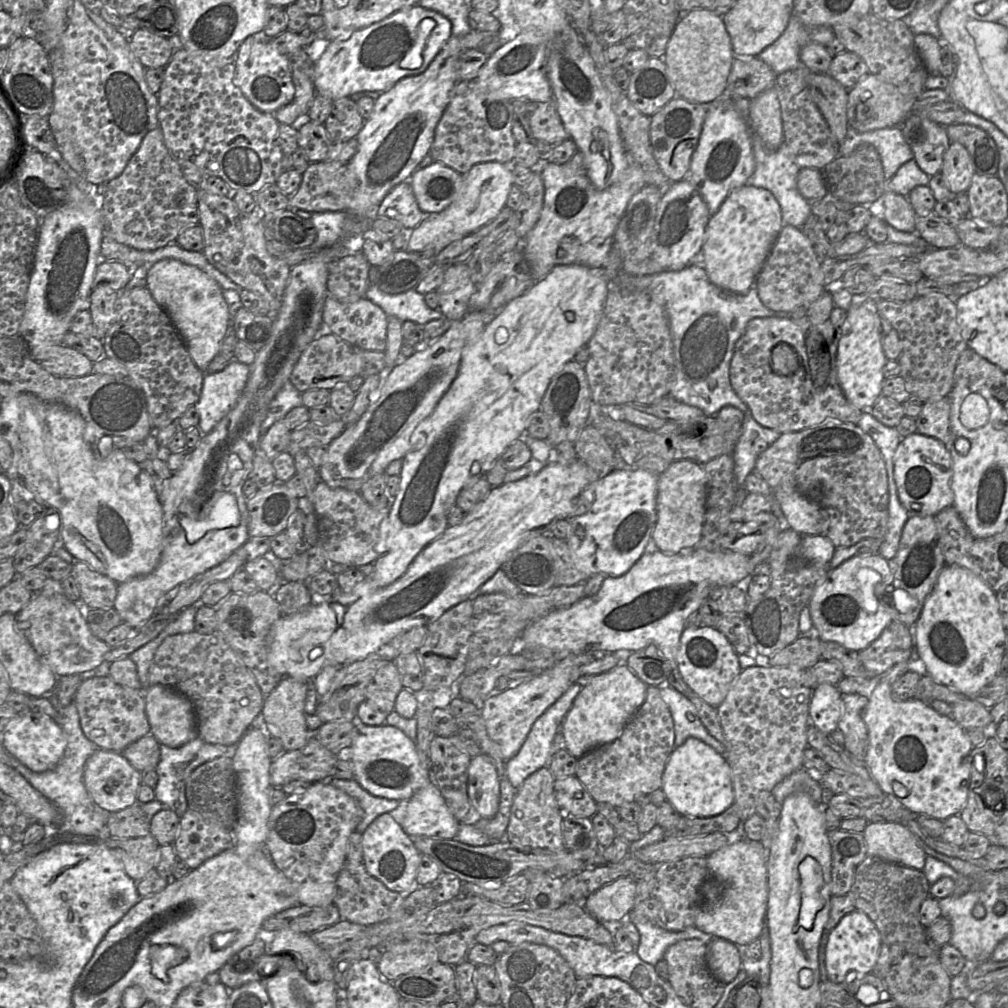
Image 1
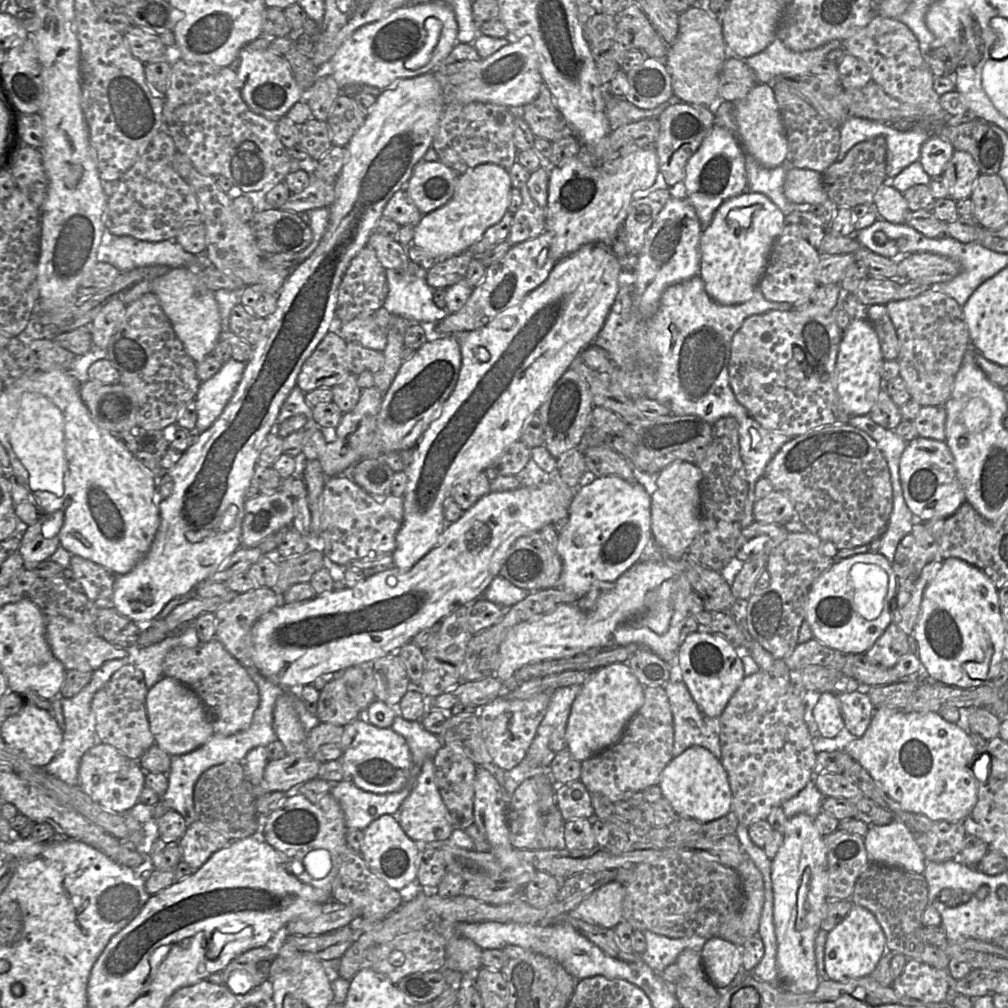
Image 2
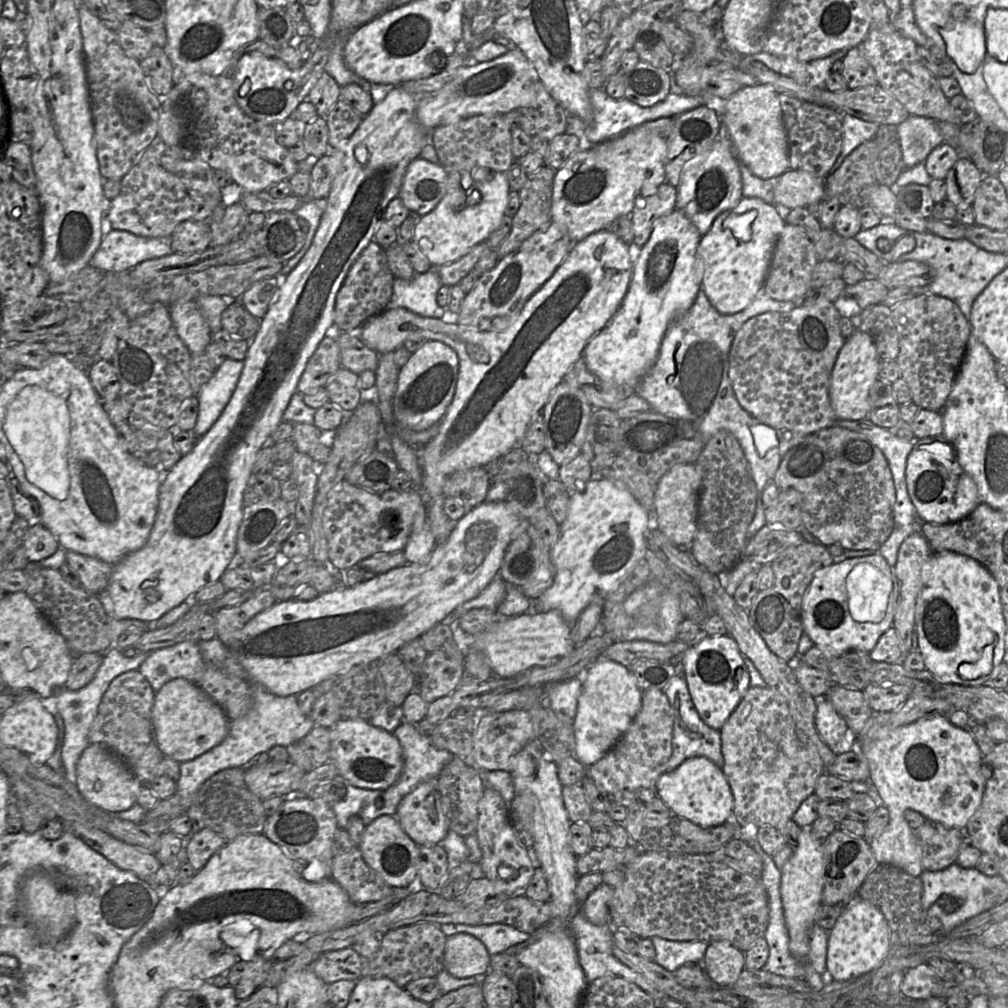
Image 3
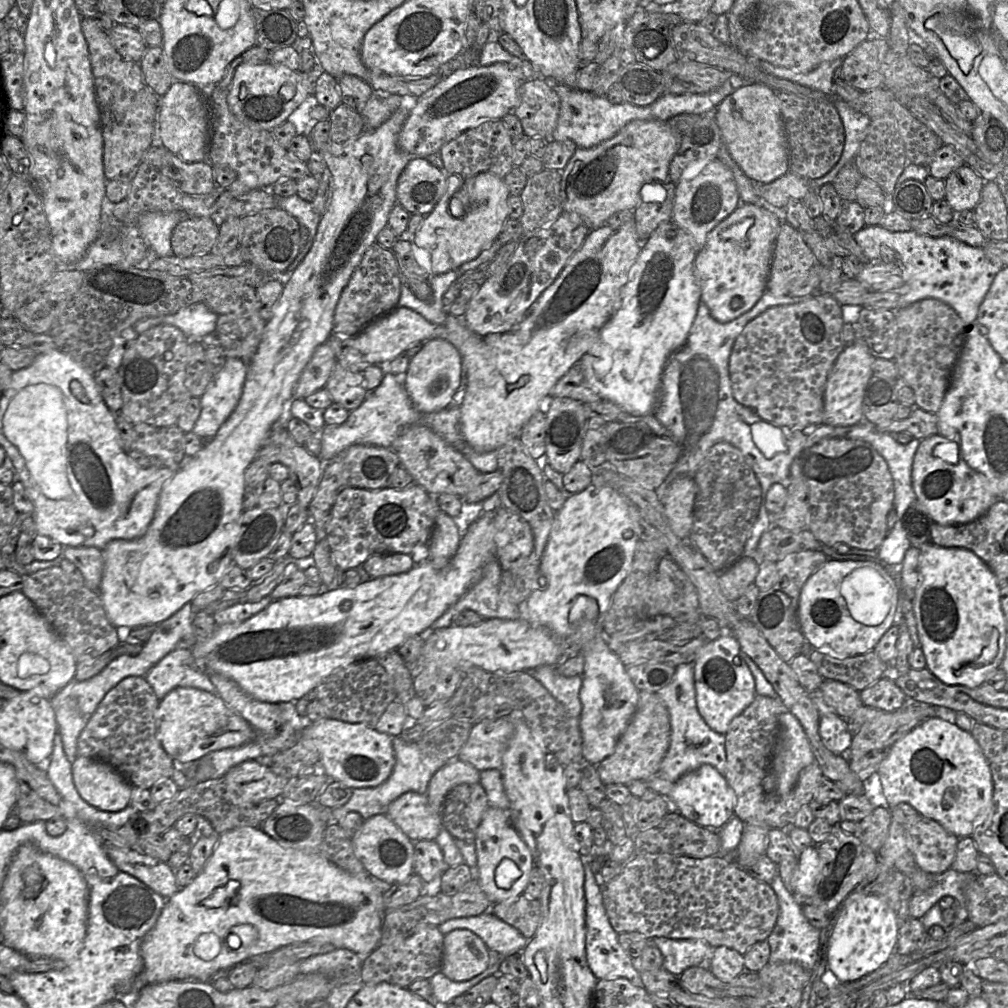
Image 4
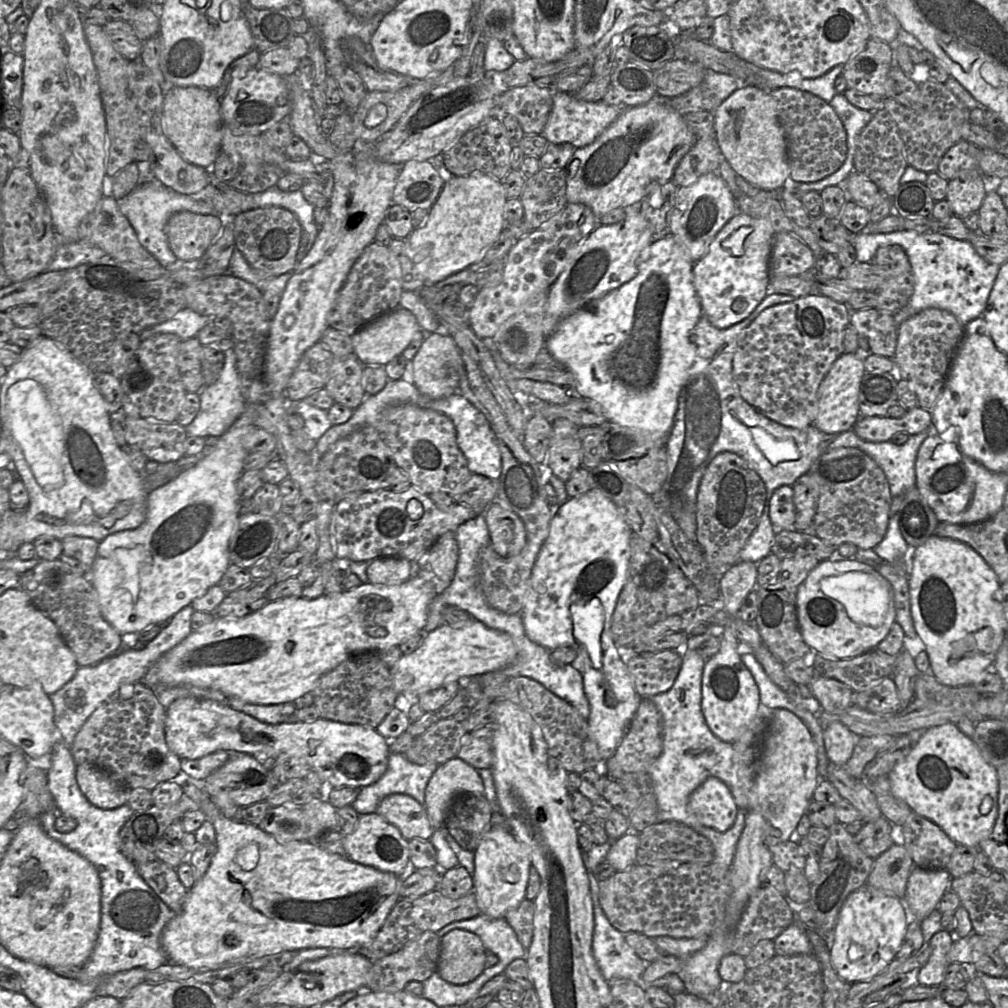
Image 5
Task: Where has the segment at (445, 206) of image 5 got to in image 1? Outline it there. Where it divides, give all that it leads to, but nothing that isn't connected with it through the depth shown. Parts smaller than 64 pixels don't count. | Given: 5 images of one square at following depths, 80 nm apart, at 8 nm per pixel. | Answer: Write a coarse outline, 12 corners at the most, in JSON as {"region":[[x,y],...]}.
{"region":[[475,164],[459,197],[427,214],[407,251],[441,251],[493,221],[513,183],[511,164]]}

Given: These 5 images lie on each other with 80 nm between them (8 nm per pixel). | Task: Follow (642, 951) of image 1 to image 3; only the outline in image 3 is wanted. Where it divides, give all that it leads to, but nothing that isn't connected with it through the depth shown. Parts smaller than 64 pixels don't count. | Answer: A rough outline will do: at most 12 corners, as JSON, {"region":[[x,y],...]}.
{"region":[[650,939],[654,961],[670,972],[701,964],[709,944],[702,940]]}

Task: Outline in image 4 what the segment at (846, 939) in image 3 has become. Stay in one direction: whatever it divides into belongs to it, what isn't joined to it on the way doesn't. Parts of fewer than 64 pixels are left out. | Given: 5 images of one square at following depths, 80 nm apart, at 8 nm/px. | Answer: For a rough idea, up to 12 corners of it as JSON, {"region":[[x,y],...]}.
{"region":[[878,896],[839,908],[828,968],[855,981],[895,952],[899,922]]}

